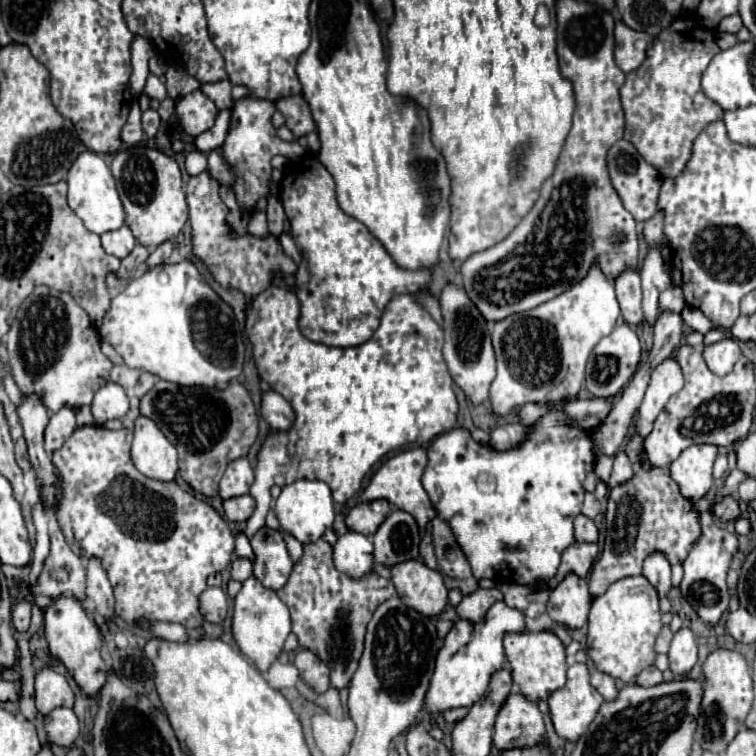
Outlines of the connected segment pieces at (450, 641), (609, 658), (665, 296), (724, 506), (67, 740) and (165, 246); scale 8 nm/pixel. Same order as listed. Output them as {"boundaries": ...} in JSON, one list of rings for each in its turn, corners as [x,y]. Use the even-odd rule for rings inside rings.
{"boundaries":[[[[494,602],[484,618],[484,622],[466,622],[458,620],[448,632],[442,650],[436,656],[436,670],[430,680],[430,690],[424,700],[424,708],[438,714],[456,706],[472,706],[480,700],[488,688],[488,682],[494,672],[504,668],[506,656],[502,638],[508,632],[526,632],[524,614],[516,608],[510,608],[504,602]]],[[[630,576],[614,582],[602,596],[592,600],[588,616],[588,658],[596,670],[612,678],[632,682],[656,660],[654,642],[662,628],[658,594],[644,576]]],[[[672,286],[668,290],[662,292],[660,296],[660,310],[672,310],[672,312],[682,312],[682,308],[686,306],[684,302],[684,294],[678,286]]],[[[734,494],[724,496],[720,502],[714,504],[712,512],[714,512],[714,518],[720,520],[720,522],[736,520],[736,518],[740,516],[740,504],[738,504],[738,498],[736,498]]],[[[70,708],[52,710],[50,716],[46,718],[46,734],[50,742],[70,748],[80,734],[80,726],[78,726],[78,718],[74,710]]],[[[162,242],[162,244],[158,244],[158,246],[152,250],[150,258],[146,260],[148,268],[162,264],[162,262],[164,262],[164,260],[166,260],[170,254],[172,254],[172,242]]]]}

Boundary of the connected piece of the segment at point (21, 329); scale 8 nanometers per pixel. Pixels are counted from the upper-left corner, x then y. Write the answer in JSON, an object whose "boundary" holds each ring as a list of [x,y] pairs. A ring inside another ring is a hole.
{"boundary":[[[36,286],[34,292],[20,306],[10,332],[6,334],[6,348],[10,358],[10,368],[14,380],[22,394],[38,394],[50,412],[58,412],[60,408],[80,408],[92,402],[98,388],[102,388],[110,380],[112,362],[102,354],[100,342],[96,338],[96,328],[88,314],[74,302],[68,292],[58,292],[48,286]]]}

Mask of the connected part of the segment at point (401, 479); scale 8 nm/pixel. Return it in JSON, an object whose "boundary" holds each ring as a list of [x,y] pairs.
{"boundary":[[[412,448],[412,450],[404,450],[404,452],[398,452],[396,456],[392,456],[390,460],[386,460],[380,470],[372,476],[370,484],[364,488],[362,492],[362,502],[370,502],[370,500],[388,500],[390,504],[394,504],[396,508],[412,514],[418,522],[418,526],[424,530],[424,526],[432,520],[432,514],[434,512],[434,506],[422,486],[422,474],[424,474],[424,468],[428,464],[428,456],[426,456],[426,450],[424,448]]]}

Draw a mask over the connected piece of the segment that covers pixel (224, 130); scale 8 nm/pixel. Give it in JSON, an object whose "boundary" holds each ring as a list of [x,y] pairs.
{"boundary":[[[226,108],[226,110],[218,112],[214,126],[196,138],[196,148],[200,152],[218,150],[224,144],[224,138],[228,134],[228,126],[230,126],[230,110]]]}

